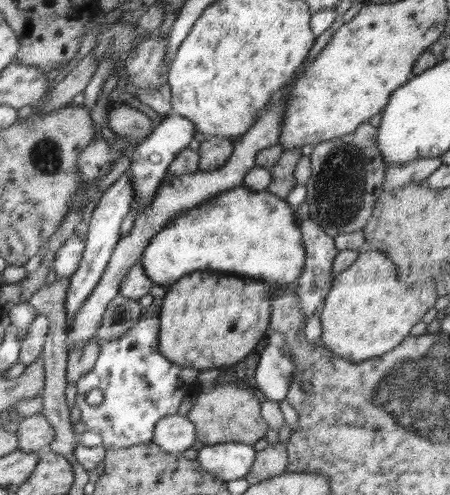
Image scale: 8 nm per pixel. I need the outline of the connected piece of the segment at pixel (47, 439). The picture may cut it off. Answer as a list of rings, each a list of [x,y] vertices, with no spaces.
[[[41,413],[23,418],[16,432],[21,452],[40,453],[49,448],[55,438],[55,431]]]

